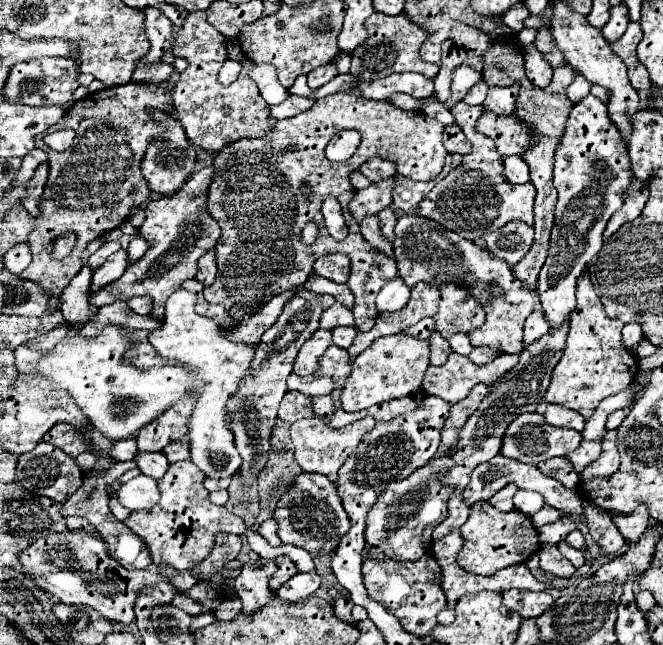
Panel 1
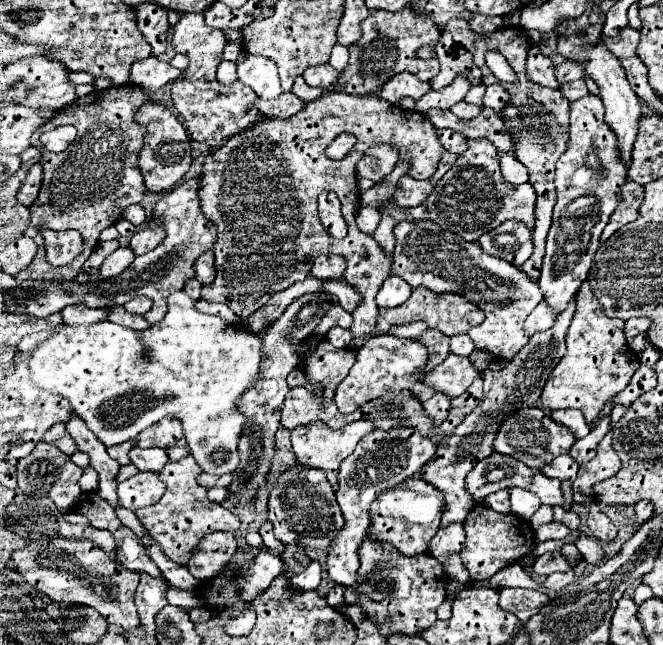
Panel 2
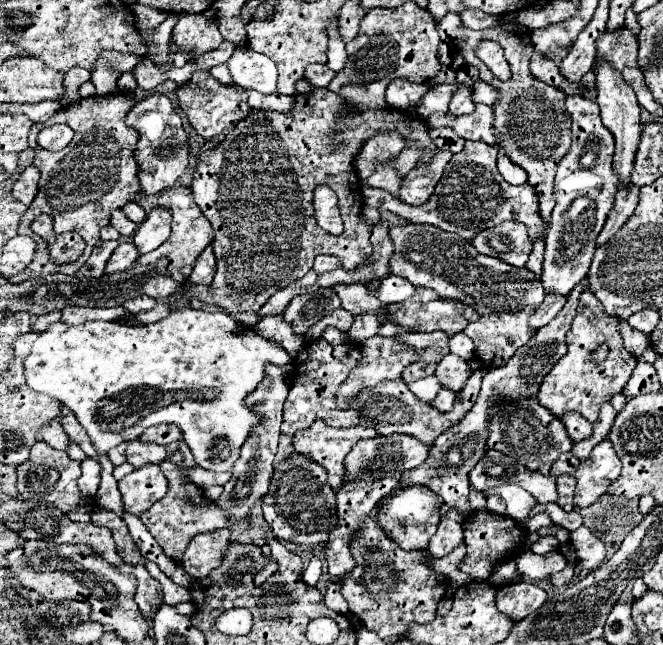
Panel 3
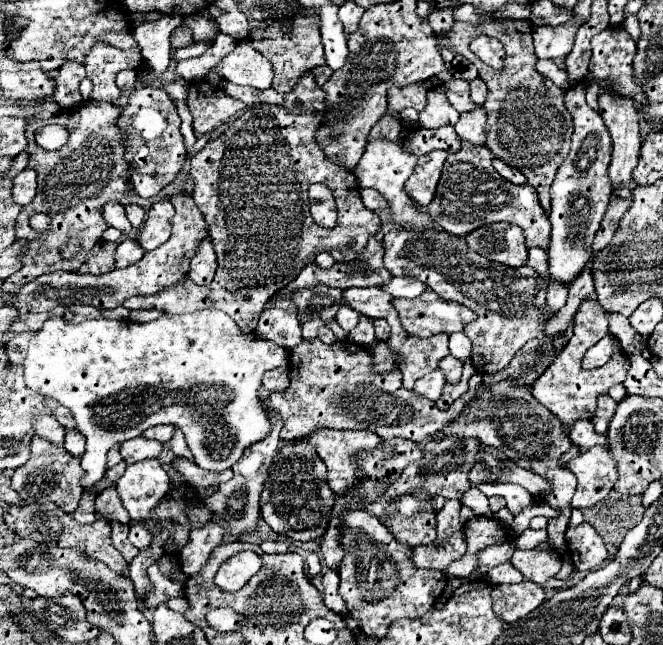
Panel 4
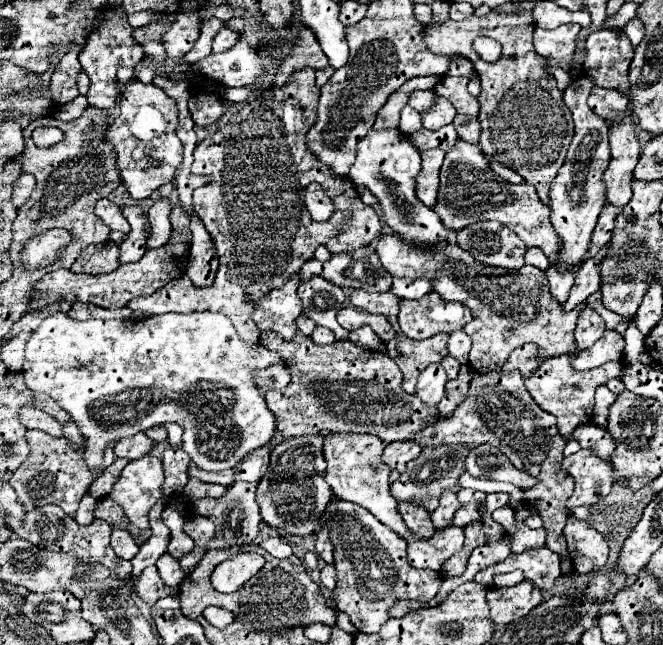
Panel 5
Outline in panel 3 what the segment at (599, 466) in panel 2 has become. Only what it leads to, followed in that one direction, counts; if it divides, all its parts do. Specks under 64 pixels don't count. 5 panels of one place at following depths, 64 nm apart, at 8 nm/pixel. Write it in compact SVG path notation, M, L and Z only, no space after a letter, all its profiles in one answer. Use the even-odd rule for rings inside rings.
M602 440L594 450L592 456L578 464L576 468L576 492L574 492L574 506L590 506L594 504L606 490L612 480L622 470L622 462L616 456L610 440Z

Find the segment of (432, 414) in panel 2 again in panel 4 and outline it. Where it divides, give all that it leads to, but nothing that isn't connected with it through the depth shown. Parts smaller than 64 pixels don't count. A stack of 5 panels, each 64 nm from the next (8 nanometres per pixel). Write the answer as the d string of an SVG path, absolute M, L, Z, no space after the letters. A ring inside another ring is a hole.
M466 362L464 368L470 368L470 372L466 372L466 374L462 376L460 384L446 384L446 386L444 386L442 396L436 400L436 406L438 406L438 408L448 408L458 396L462 396L462 394L468 390L468 380L470 380L472 374L476 374L476 368L472 368L470 362Z

